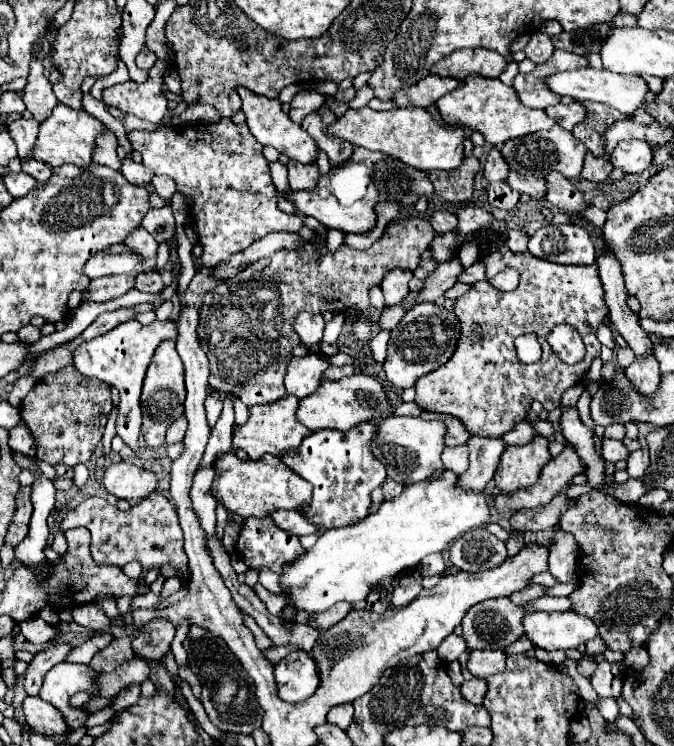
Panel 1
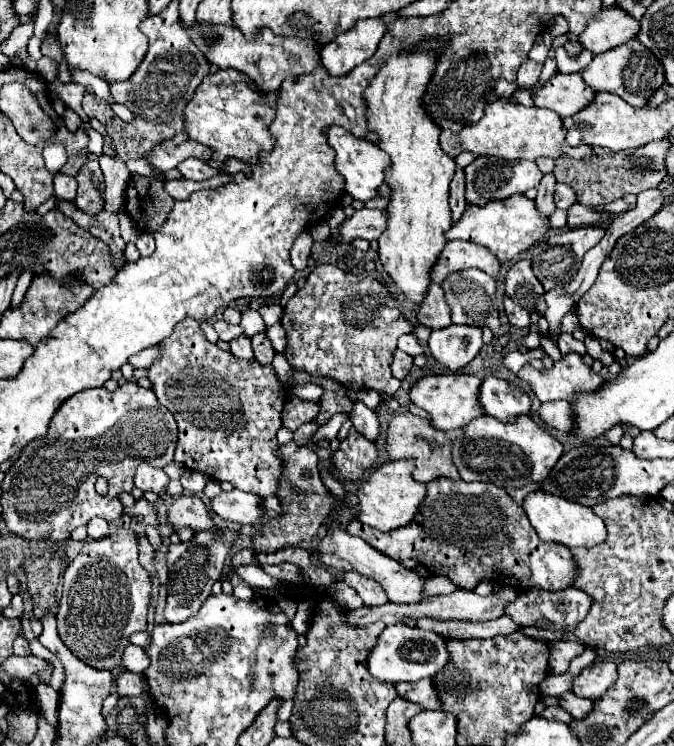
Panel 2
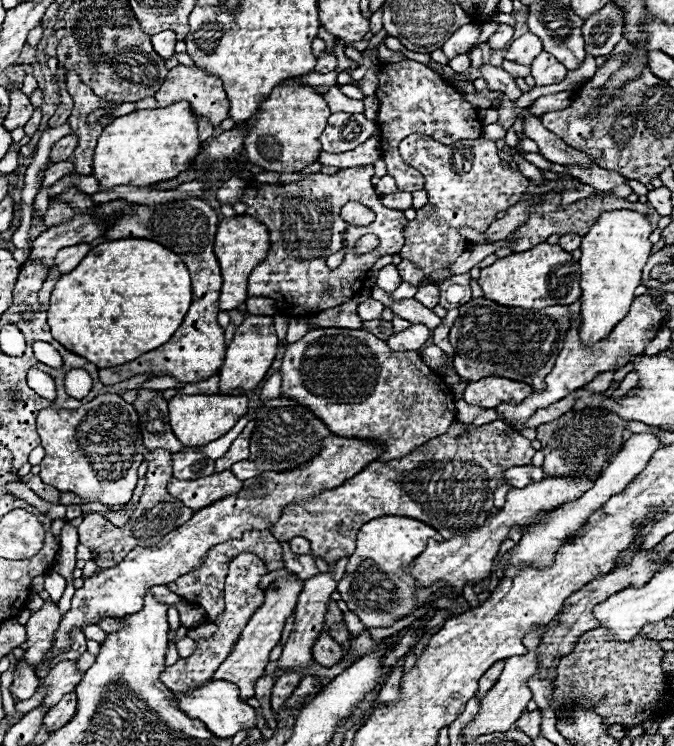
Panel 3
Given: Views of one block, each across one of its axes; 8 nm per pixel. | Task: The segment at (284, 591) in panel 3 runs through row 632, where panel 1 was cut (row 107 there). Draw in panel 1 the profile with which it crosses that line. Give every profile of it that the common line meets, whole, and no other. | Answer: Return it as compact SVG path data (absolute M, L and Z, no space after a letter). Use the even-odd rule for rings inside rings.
M236 88L238 96L242 98L242 110L246 114L246 124L250 128L250 134L264 146L274 146L278 152L286 154L288 158L292 160L298 160L302 164L308 164L308 162L316 162L316 154L318 154L318 148L316 148L316 142L306 134L306 130L302 130L300 124L292 122L288 118L288 114L282 112L282 104L280 100L270 100L270 98L264 98L264 96L258 96L254 92L250 92L248 88Z

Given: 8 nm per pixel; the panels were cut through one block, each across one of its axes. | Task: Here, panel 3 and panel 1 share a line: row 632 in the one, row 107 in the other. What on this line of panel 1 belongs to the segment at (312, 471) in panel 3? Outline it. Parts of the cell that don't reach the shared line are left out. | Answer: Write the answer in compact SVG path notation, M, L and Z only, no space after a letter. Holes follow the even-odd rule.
M58 104L52 110L50 118L40 122L36 144L32 150L32 158L46 162L50 166L62 166L62 164L88 166L92 162L90 154L94 148L94 140L102 130L104 130L104 124L100 120L96 120L94 116L90 116L86 110L72 110L64 104Z

